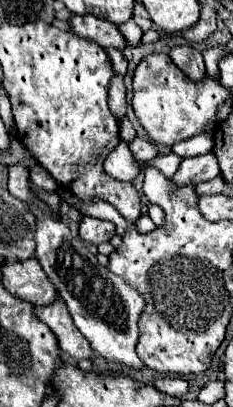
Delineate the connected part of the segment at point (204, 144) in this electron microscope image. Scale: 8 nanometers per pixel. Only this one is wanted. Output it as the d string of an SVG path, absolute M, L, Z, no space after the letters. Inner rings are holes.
M195 135L191 139L185 139L185 141L179 141L171 147L173 153L177 153L179 157L193 157L193 155L203 155L207 151L213 149L213 141L211 141L211 135Z

